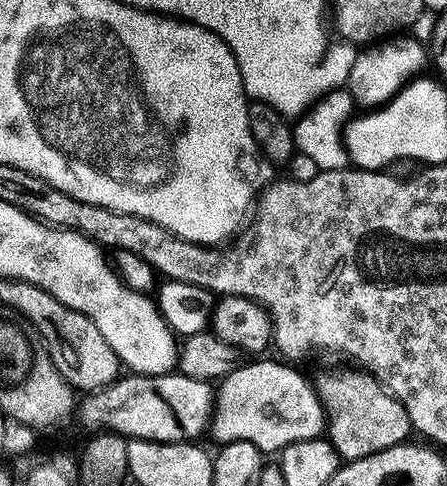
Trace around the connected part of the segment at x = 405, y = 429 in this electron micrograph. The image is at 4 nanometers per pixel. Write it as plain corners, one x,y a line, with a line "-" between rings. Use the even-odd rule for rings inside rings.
364,370
325,372
315,387
327,413
327,436
342,461
352,462
406,443
414,435
407,410

